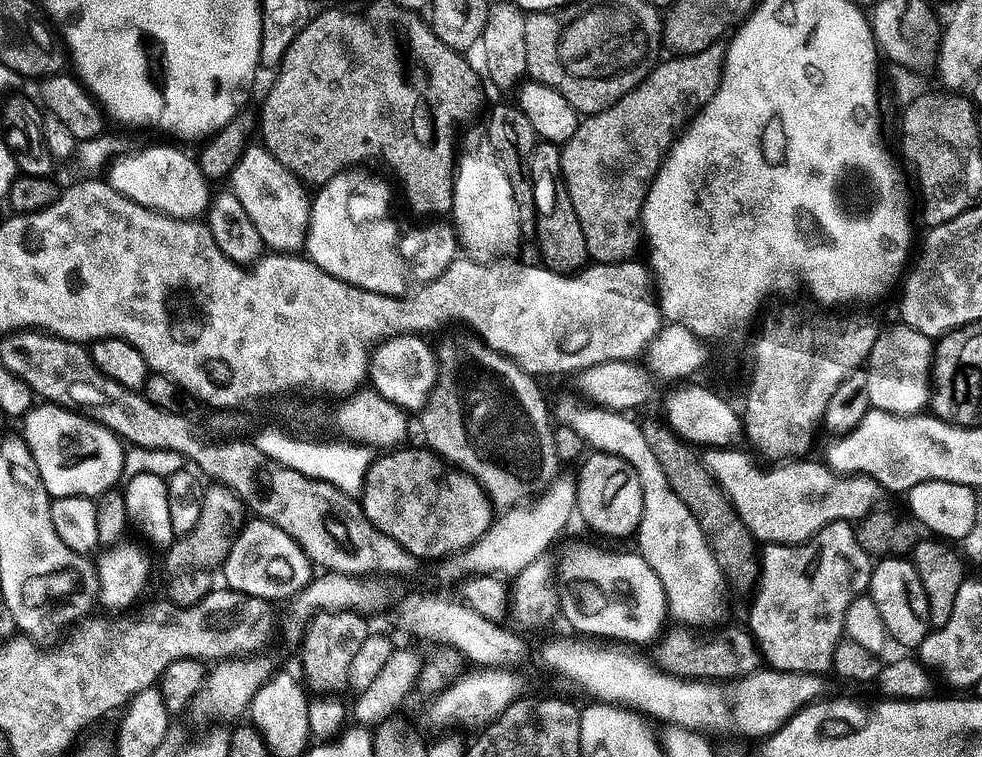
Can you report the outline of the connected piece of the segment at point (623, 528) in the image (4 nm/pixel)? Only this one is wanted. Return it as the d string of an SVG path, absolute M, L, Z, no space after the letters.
M591 453L577 475L577 513L596 532L608 538L630 539L643 518L644 498L640 478L632 466L614 455Z

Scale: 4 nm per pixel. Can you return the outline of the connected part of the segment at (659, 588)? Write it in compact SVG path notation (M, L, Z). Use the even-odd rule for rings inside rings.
M572 548L564 560L564 580L564 586L559 589L560 611L563 619L568 619L569 626L576 631L573 633L584 638L601 636L604 639L601 641L604 642L621 640L624 644L649 644L649 646L655 645L661 639L670 620L666 590L658 574L654 574L652 567L641 555L610 556L606 552L599 552L596 548Z

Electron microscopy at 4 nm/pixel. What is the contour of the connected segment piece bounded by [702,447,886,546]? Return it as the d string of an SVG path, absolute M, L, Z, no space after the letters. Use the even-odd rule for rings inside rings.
M708 448L703 453L706 470L716 479L717 485L724 491L733 509L742 522L749 528L753 538L764 546L773 544L804 544L814 539L819 532L826 530L832 524L847 524L859 522L866 517L885 498L886 492L880 484L862 475L842 476L833 472L825 463L810 464L800 460L797 464L777 463L775 466L759 468L744 452L736 452L729 448Z

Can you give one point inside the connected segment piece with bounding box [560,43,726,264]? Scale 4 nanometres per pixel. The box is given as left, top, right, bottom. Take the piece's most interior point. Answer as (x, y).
(609, 166)

